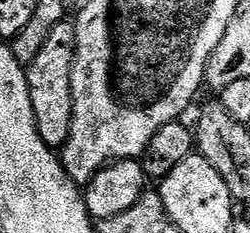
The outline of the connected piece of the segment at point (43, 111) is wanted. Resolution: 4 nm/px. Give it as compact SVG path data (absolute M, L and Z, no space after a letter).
M65 19L53 27L53 35L37 59L26 66L25 72L29 83L29 99L33 103L33 115L37 119L37 131L43 142L52 151L62 150L64 143L69 139L69 127L73 119L73 91L71 90L71 72L75 58L75 27L70 20Z

